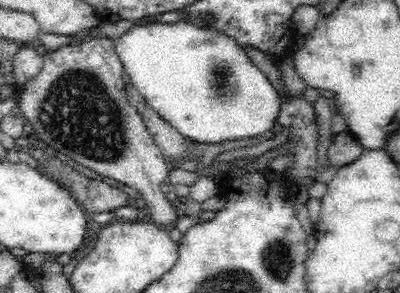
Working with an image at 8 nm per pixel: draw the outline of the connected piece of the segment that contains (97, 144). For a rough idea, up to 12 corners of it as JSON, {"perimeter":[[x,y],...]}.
{"perimeter":[[114,40],[48,52],[17,107],[44,143],[136,188],[170,165],[129,105]]}

